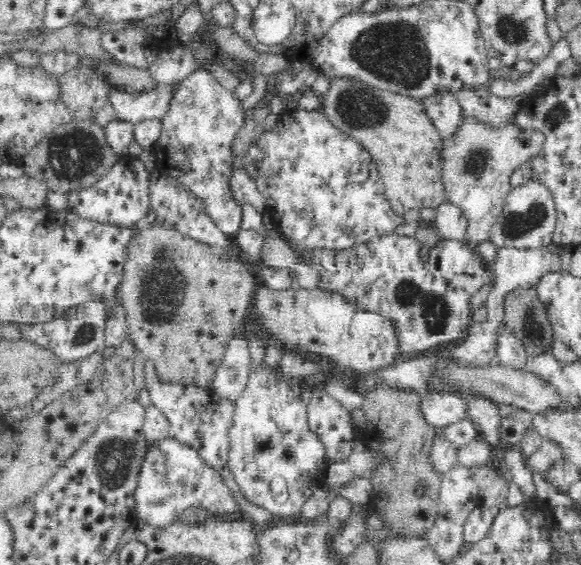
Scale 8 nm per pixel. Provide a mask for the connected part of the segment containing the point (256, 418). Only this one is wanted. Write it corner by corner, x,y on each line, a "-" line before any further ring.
253,324
249,329
245,330
242,334
243,338
247,340
248,348
251,359
251,371
249,379
243,393
233,402
234,404
234,415
232,417
232,423
228,431
228,435
231,442
231,449
229,449
229,467
228,470
234,475
235,481
240,485
241,491
245,493
247,499
257,504
257,506
274,513
278,517
287,518
292,516
297,510
301,509
302,505
281,505
273,499
273,493
267,491
269,489
269,481
267,477
271,479
271,475
285,475
281,469
273,469
273,457
277,461
283,461
283,463
305,463
305,461
319,461
321,467
317,467
317,473
325,471
327,463
327,454
325,446
319,441
313,441
313,433
309,426
307,419
307,403
309,403
309,387
303,385
303,379
287,377
281,369
277,367
270,367
267,362
267,338
268,333
266,329
260,327
260,325

